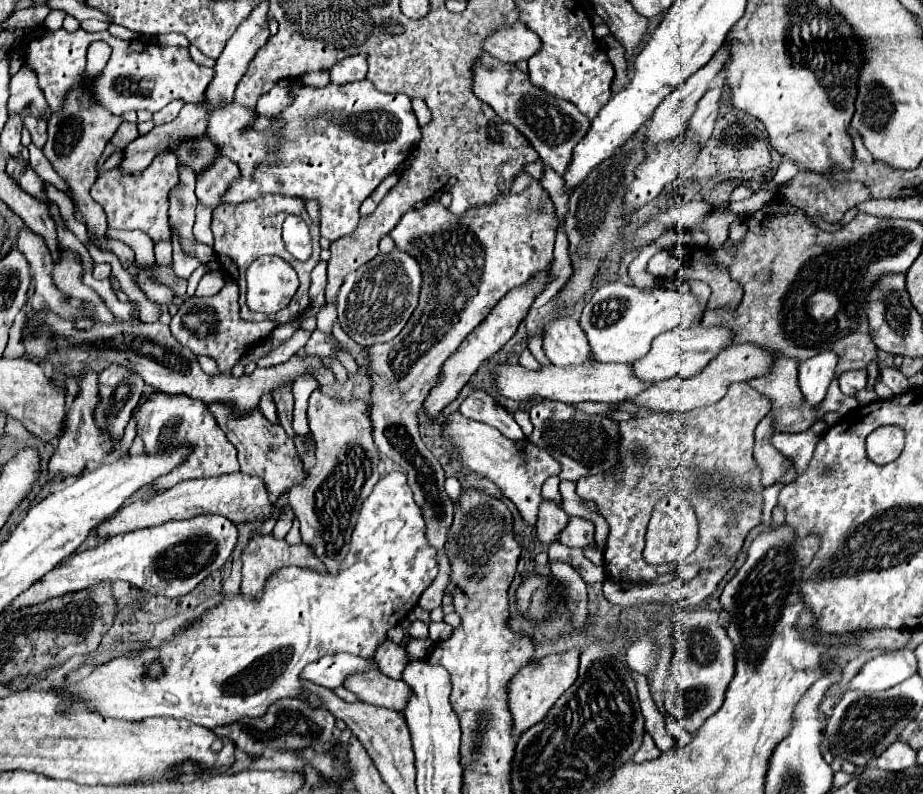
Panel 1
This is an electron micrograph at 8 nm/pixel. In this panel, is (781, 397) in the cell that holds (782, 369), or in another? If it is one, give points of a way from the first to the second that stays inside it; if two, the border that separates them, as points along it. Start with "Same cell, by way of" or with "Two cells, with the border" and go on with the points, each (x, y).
Same cell, by way of (779, 383)

